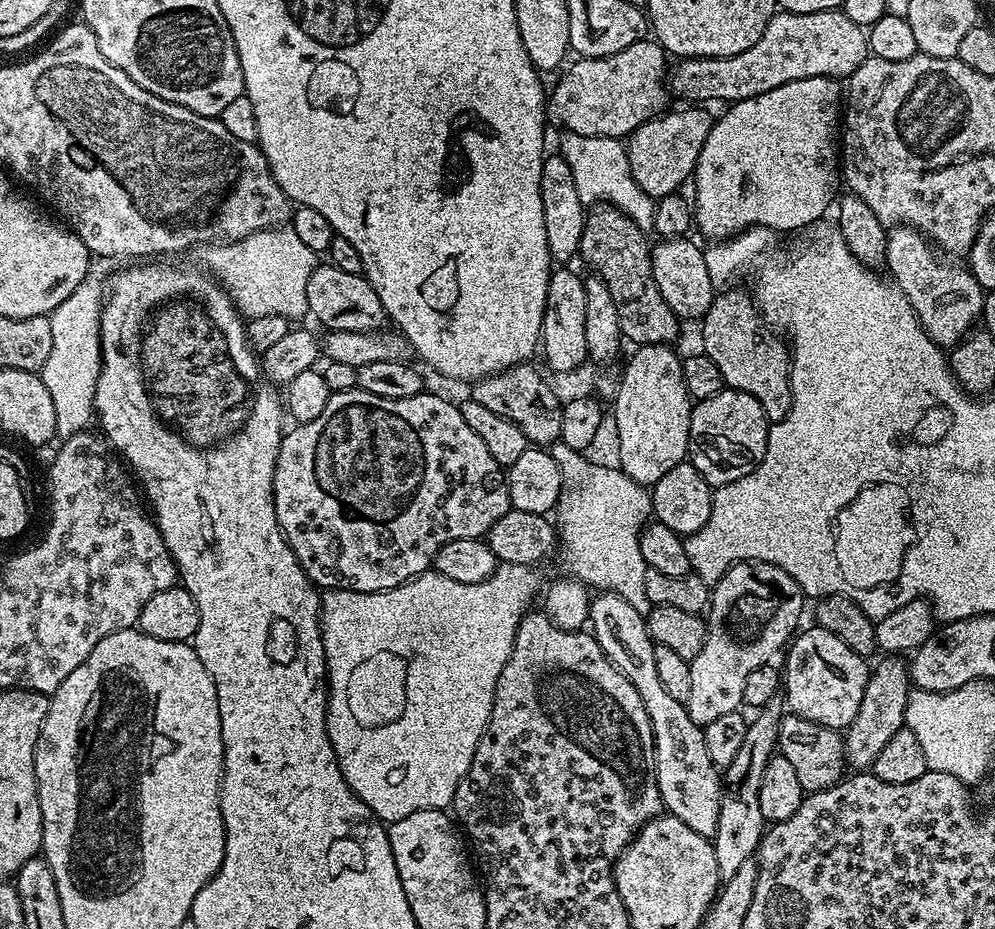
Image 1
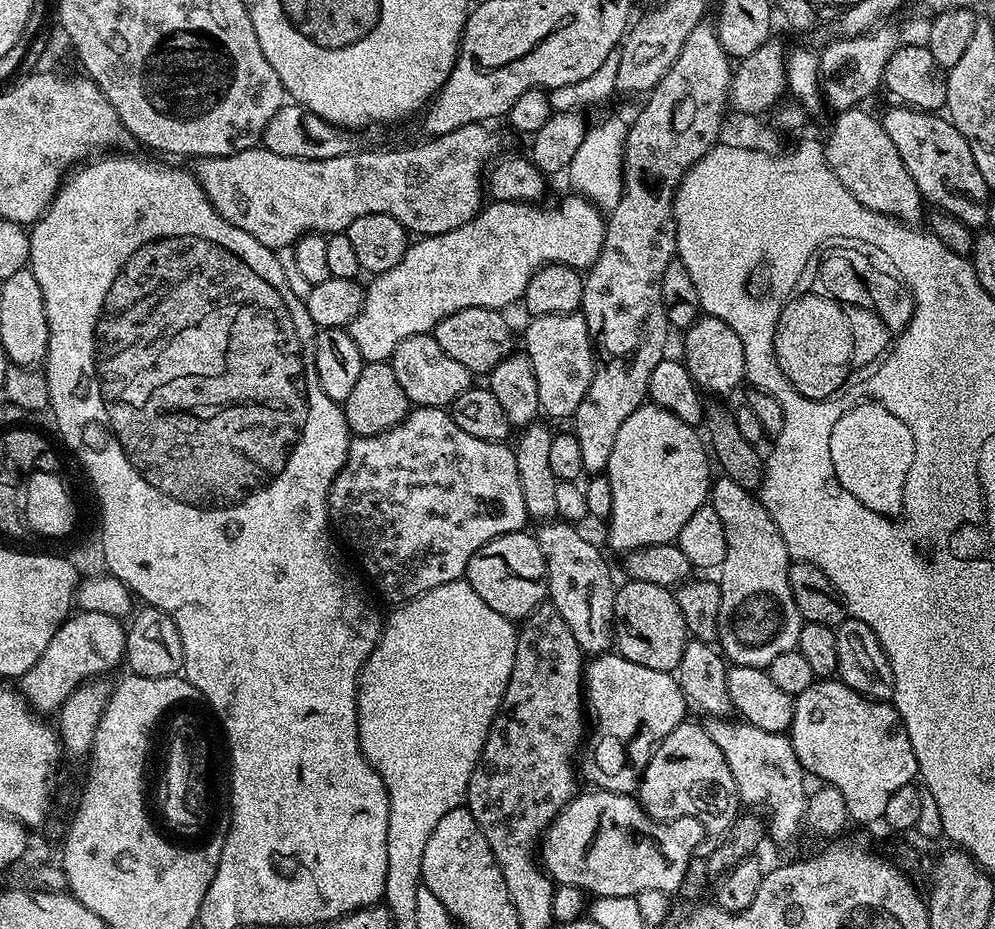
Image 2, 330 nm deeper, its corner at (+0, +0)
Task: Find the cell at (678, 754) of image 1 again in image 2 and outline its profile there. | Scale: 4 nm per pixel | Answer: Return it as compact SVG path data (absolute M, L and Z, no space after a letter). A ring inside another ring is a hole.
M544 522L534 535L546 558L548 571L548 600L562 614L570 634L585 654L604 654L613 647L614 598L617 585L612 584L612 572L608 560L583 536L575 524Z

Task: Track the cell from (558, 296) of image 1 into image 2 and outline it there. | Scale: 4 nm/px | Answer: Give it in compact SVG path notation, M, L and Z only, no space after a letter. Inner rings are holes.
M580 312L532 316L529 321L524 332L523 351L534 366L534 378L538 378L538 398L543 415L575 417L582 398L586 398L586 390L590 390L596 369L588 323Z

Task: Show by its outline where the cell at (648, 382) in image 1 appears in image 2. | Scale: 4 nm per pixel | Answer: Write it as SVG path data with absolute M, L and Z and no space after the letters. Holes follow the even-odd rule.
M651 402L641 404L634 414L630 414L630 418L626 418L626 422L622 422L618 438L614 438L614 450L610 450L606 473L612 491L612 512L606 527L608 544L614 551L627 554L646 546L673 543L694 510L701 508L709 499L714 479L714 473L708 469L710 452L702 436L700 441L696 432L699 431L693 425L682 422L682 418L674 418L670 410L662 410Z

